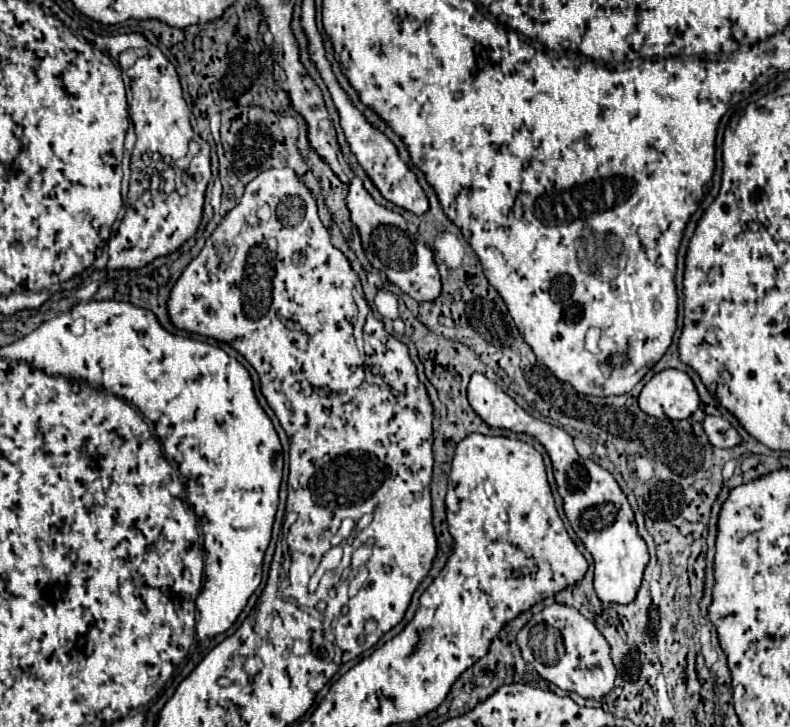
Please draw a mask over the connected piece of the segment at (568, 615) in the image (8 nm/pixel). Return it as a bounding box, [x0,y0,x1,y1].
[516,602,616,700]

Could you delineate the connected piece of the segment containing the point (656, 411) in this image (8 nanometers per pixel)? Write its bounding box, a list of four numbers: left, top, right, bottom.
[638,368,700,420]

